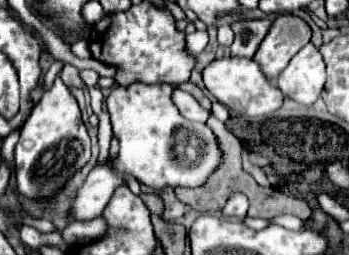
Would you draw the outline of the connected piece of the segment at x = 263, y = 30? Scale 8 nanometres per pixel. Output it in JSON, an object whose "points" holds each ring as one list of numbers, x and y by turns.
{"points":[[261,18,261,20,237,20,231,24,231,30,235,32,235,40,231,44,231,56,245,56,253,58,257,46,269,32,271,20]]}

